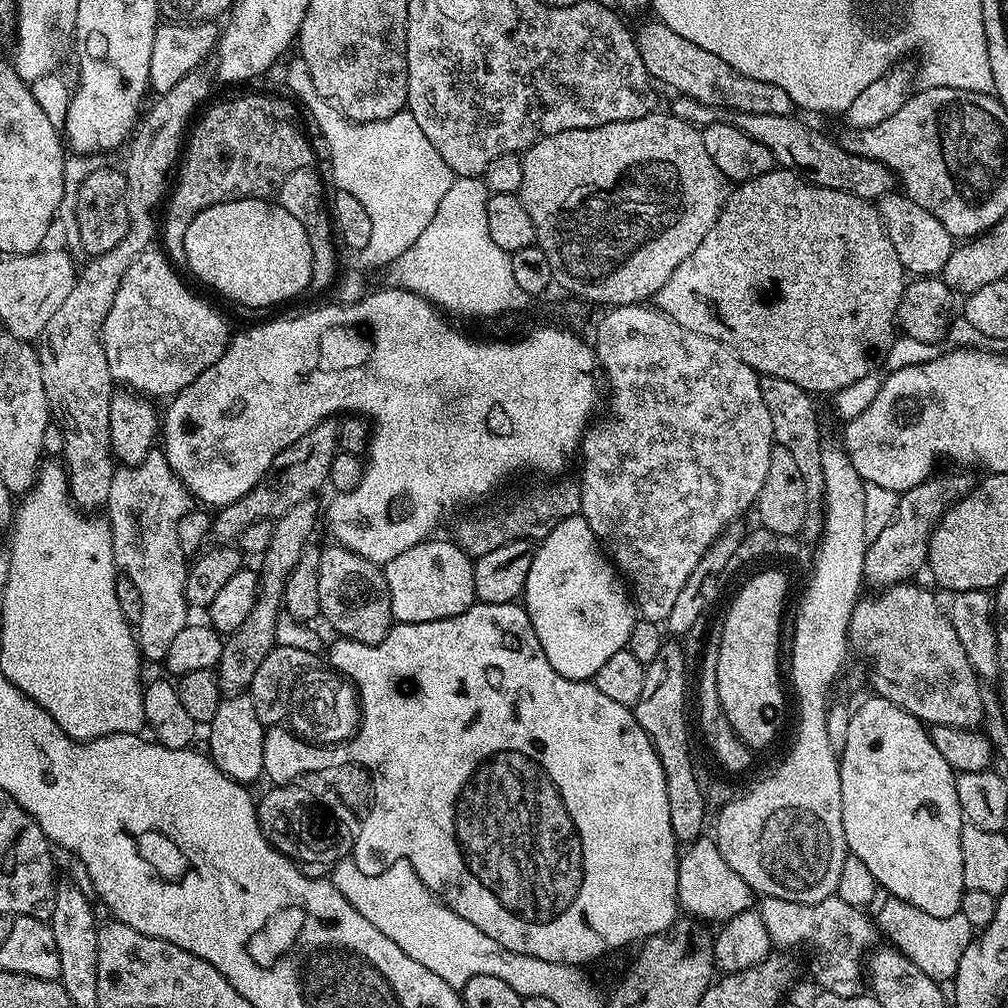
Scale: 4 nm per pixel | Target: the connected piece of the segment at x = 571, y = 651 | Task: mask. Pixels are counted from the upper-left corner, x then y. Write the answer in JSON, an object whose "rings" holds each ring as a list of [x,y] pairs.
{"rings":[[[579,514],[558,522],[558,526],[554,526],[535,549],[530,574],[526,574],[522,607],[528,612],[538,642],[542,642],[546,662],[566,678],[591,681],[613,654],[625,651],[634,623],[634,601],[629,589],[622,583],[621,573],[596,539],[594,530],[590,530]]]}

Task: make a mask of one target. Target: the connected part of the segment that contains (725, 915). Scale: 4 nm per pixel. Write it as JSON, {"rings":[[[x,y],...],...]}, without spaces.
{"rings":[[[701,836],[692,841],[679,855],[677,864],[679,866],[677,905],[689,917],[708,924],[711,924],[710,922],[721,924],[735,914],[749,911],[755,905],[755,892],[724,860],[713,837]]]}

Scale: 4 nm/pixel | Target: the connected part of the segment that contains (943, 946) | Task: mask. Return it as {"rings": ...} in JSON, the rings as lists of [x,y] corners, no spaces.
{"rings":[[[888,896],[884,900],[874,920],[877,929],[886,934],[887,941],[937,983],[955,977],[962,954],[974,939],[974,929],[962,913],[958,911],[946,918],[935,918],[901,899]]]}

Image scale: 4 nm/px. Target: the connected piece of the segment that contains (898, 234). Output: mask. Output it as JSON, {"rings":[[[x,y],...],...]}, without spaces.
{"rings":[[[903,194],[883,196],[878,202],[878,209],[886,234],[890,238],[890,242],[894,242],[894,250],[898,250],[898,258],[902,262],[905,273],[911,274],[916,278],[936,276],[943,273],[954,247],[954,237],[946,230],[946,226],[942,226],[942,222],[938,222],[938,218],[934,218],[934,214],[922,210],[922,206],[918,206],[918,202],[914,202]]]}

